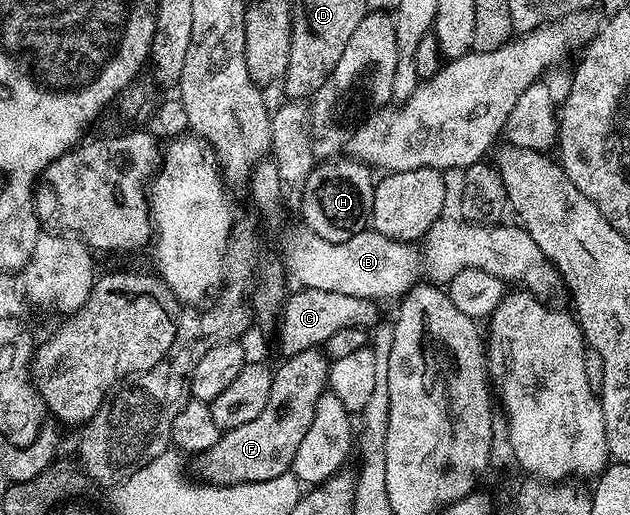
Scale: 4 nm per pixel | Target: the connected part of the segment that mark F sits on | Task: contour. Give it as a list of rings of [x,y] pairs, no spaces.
[[[310,350],[303,354],[284,357],[280,362],[282,364],[276,365],[273,374],[271,398],[267,402],[267,406],[263,406],[263,414],[259,414],[259,418],[255,418],[243,426],[235,426],[235,430],[222,432],[219,442],[215,442],[215,446],[211,446],[211,450],[196,453],[195,460],[197,460],[198,472],[196,475],[204,483],[218,484],[219,486],[258,484],[259,482],[267,482],[271,478],[279,478],[279,474],[292,469],[293,459],[299,449],[299,444],[311,427],[319,398],[327,392],[331,361],[324,351]]]

